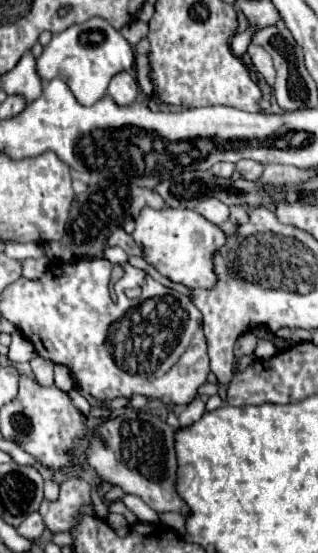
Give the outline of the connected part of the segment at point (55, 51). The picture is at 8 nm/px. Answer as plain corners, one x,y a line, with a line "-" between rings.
95,16
83,24
63,30
61,34
55,34
43,48
41,58
37,58
37,66
41,80
47,82
63,78
79,104
93,106
107,94
107,86
115,74
129,72
135,66
135,52
119,30
115,30
107,20

